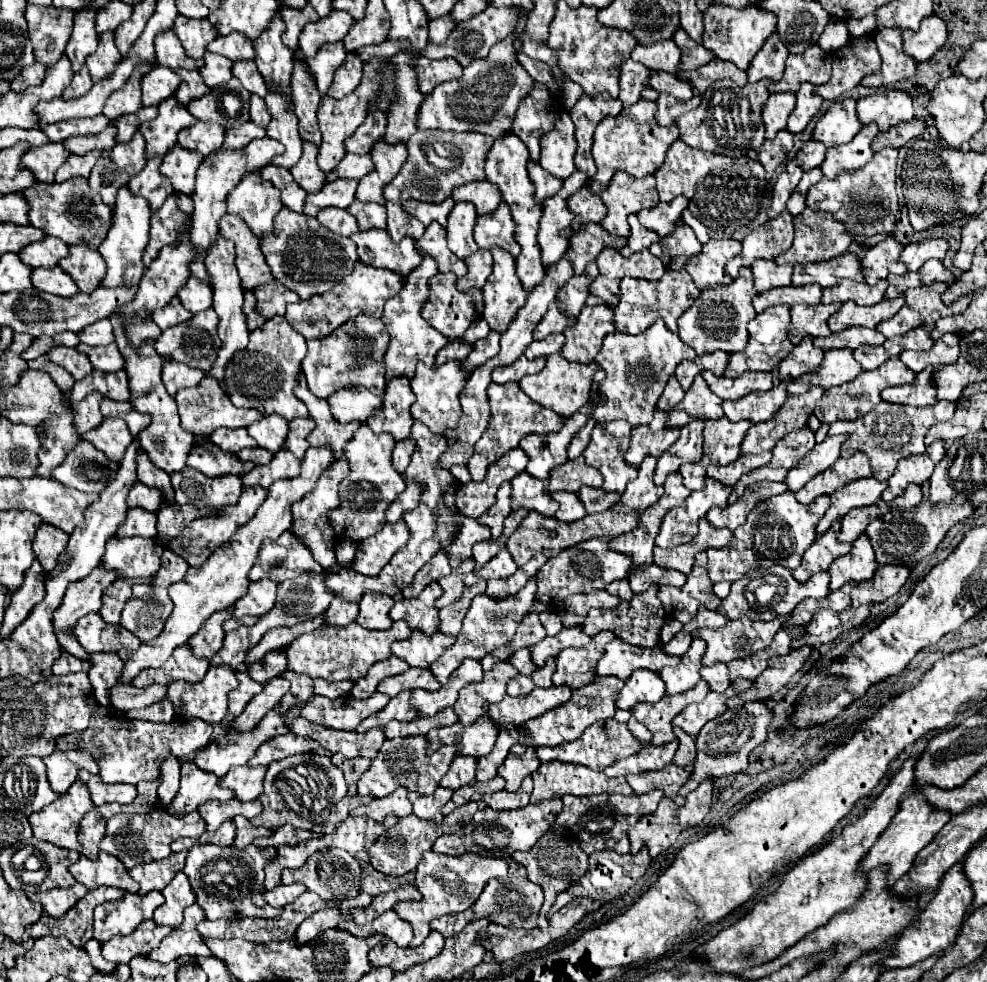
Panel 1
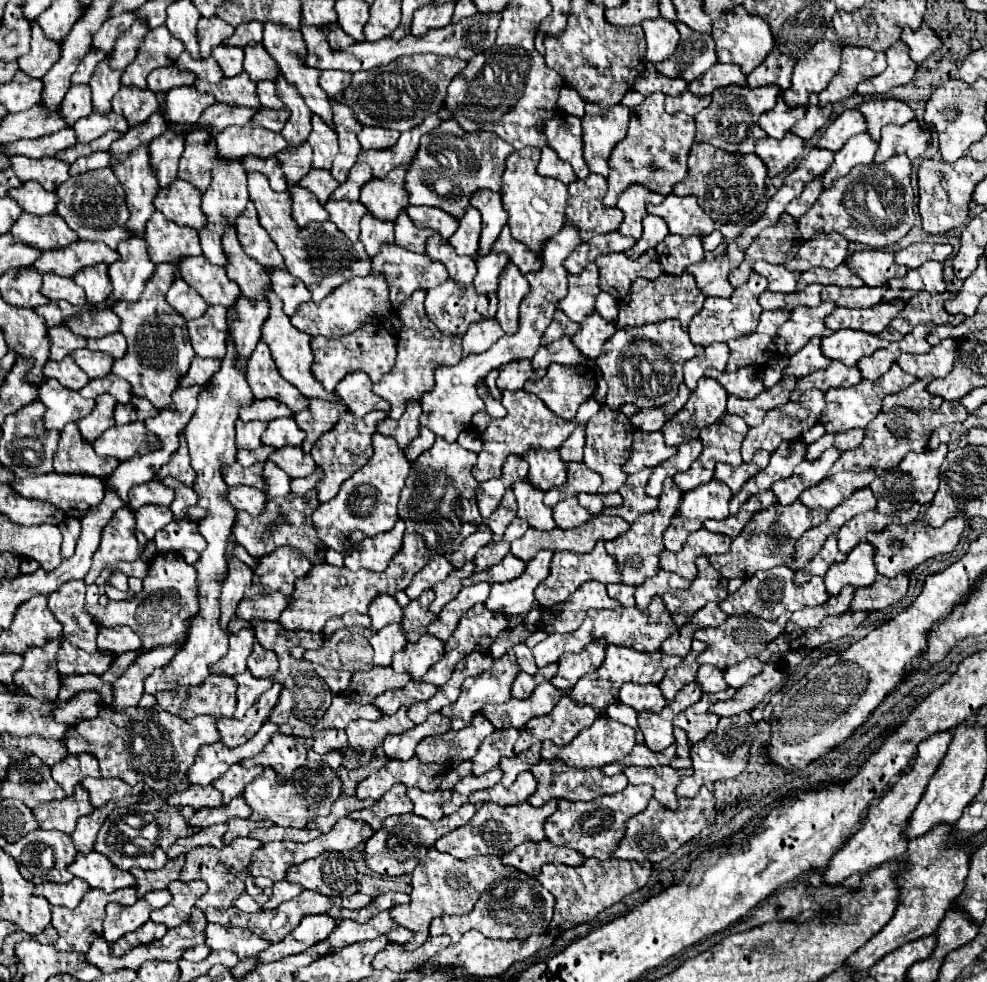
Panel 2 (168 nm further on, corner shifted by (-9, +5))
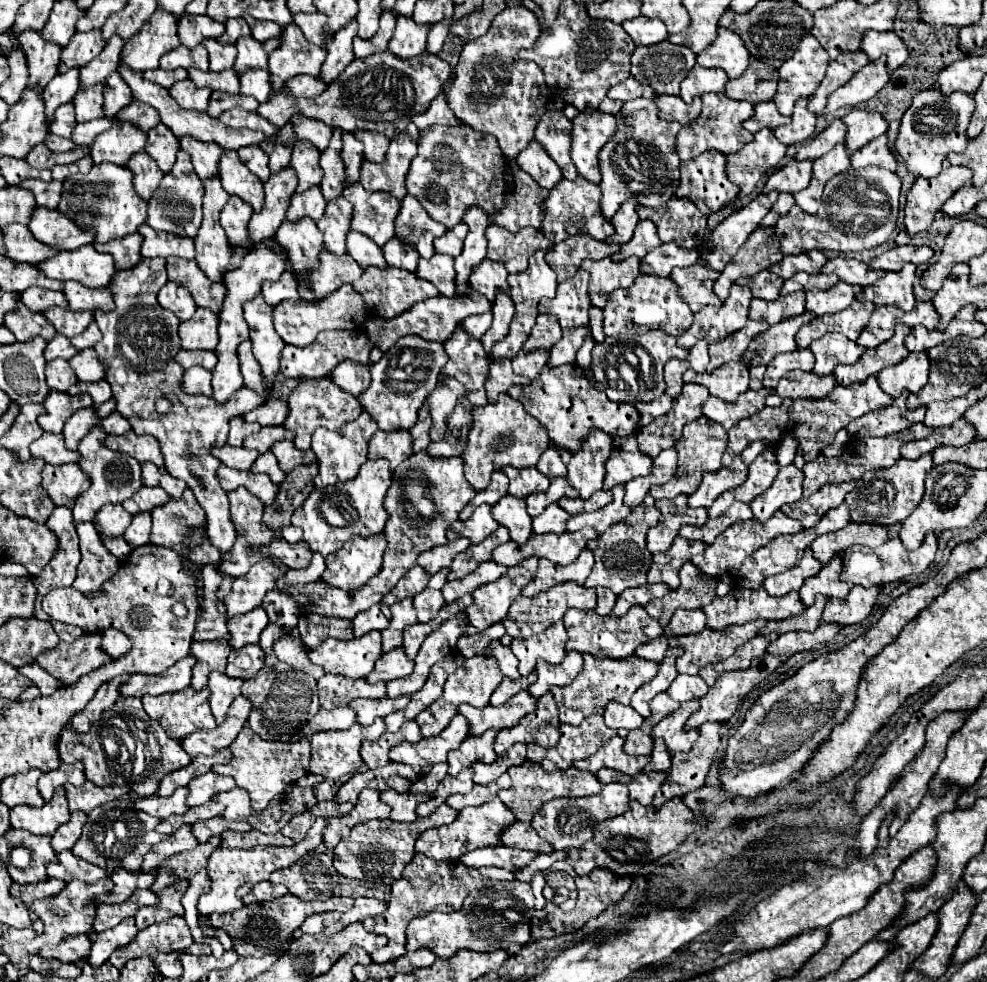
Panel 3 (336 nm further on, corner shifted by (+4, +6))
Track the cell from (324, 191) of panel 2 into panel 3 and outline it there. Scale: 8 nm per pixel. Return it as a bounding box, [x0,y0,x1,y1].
[286,186,326,222]

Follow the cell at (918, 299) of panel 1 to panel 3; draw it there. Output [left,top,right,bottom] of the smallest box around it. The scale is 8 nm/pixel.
[858,306,904,348]

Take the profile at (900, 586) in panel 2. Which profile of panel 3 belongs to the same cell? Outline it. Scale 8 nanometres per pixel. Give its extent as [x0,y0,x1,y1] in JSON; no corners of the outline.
[822,586,880,626]

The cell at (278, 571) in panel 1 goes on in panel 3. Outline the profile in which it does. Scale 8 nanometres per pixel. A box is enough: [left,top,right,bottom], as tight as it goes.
[222,560,282,616]

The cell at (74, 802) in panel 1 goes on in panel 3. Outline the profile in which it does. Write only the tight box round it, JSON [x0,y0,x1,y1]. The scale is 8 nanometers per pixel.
[10,786,70,836]

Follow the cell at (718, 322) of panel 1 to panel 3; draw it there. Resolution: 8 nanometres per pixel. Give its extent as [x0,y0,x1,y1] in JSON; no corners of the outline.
[678,284,750,350]

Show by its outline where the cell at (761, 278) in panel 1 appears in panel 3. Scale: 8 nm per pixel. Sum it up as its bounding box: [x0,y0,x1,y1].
[740,270,784,300]

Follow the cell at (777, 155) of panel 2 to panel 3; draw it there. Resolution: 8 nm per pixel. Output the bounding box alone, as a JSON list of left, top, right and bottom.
[726,128,786,198]

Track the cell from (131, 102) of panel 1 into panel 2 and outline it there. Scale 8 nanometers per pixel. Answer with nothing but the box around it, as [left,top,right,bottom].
[121,25,183,89]

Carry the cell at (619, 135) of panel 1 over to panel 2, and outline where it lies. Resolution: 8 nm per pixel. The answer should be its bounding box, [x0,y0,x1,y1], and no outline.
[605,92,695,207]

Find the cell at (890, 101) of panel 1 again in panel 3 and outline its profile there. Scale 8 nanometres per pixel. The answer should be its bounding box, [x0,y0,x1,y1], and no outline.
[842,110,888,154]

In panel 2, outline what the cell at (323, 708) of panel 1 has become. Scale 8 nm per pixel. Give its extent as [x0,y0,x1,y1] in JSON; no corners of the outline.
[317,695,379,729]

